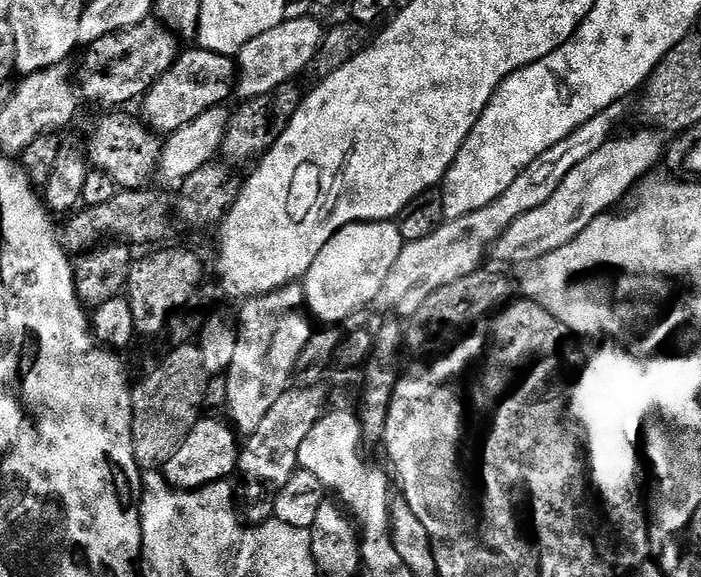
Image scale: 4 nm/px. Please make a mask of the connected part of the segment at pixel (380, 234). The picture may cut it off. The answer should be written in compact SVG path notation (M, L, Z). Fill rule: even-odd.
M395 221L347 224L319 251L310 270L302 277L307 311L316 320L320 319L321 325L329 326L350 318L355 312L367 309L375 301L386 274L398 259L405 243Z

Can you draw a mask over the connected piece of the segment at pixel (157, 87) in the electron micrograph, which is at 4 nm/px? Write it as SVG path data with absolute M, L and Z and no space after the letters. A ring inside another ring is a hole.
M199 46L181 51L176 61L145 91L142 97L144 113L142 119L153 132L171 134L180 127L197 119L208 108L215 108L225 103L228 95L232 96L237 77L237 61L231 56L223 56Z

